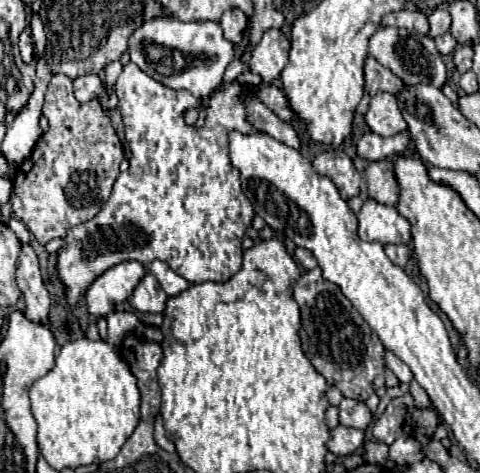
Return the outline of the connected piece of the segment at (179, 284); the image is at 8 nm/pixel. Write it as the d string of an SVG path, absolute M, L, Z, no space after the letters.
M153 261L149 265L149 271L157 277L159 285L163 287L165 293L169 293L169 297L179 295L181 291L185 291L189 287L189 283L181 275L177 275L165 261Z

